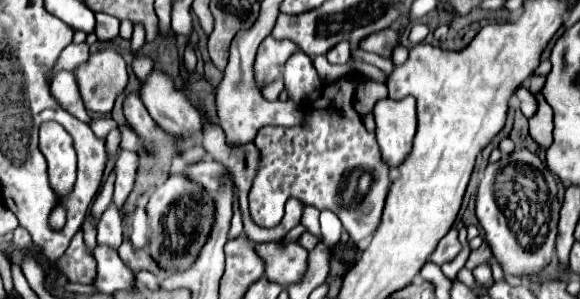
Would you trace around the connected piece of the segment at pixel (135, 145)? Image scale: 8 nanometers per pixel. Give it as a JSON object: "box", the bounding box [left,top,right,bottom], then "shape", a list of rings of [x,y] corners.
{"box":[120,124,142,154],"shape":[[[122,124],[122,126],[120,126],[120,134],[122,134],[122,144],[120,144],[122,150],[132,150],[132,152],[140,154],[142,142],[140,142],[140,138],[136,136],[136,132],[134,132],[130,126]]]}

